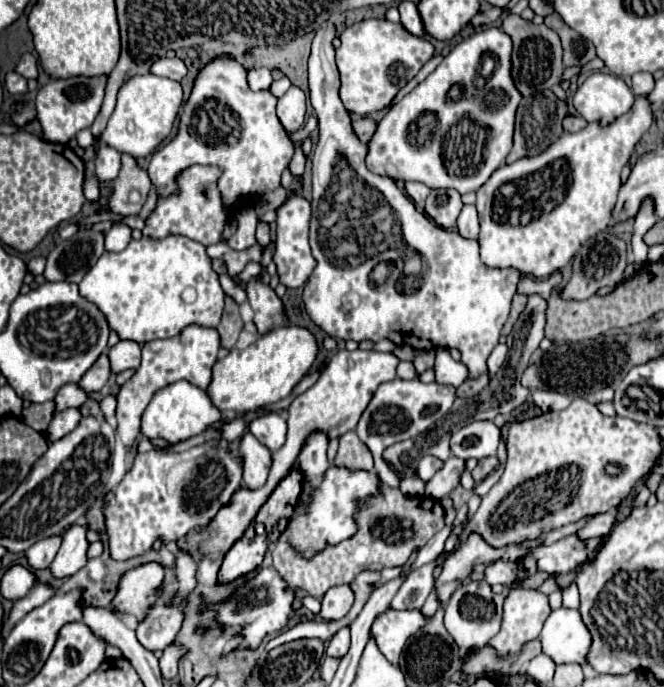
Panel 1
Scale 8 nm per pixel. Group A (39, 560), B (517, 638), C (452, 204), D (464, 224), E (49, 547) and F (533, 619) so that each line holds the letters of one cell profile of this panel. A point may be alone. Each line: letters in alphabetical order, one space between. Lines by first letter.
A E
B F
C
D

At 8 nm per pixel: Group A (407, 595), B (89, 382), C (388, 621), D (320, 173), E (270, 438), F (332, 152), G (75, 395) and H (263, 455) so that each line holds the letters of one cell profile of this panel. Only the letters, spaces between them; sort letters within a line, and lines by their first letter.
A
B
C
D F
E
G
H

